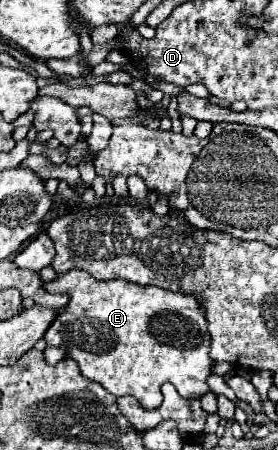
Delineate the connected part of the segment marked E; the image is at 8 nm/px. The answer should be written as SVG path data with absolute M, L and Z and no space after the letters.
M86 271L62 273L44 283L44 291L68 295L68 303L50 323L48 331L44 333L44 341L48 347L64 347L66 357L78 363L80 373L86 379L100 383L112 395L132 395L146 409L156 409L160 407L160 387L166 381L174 383L184 399L198 399L210 391L206 377L210 375L214 361L208 357L208 323L204 321L204 313L200 313L200 307L192 295L174 293L160 287L140 287L122 279L98 281Z

